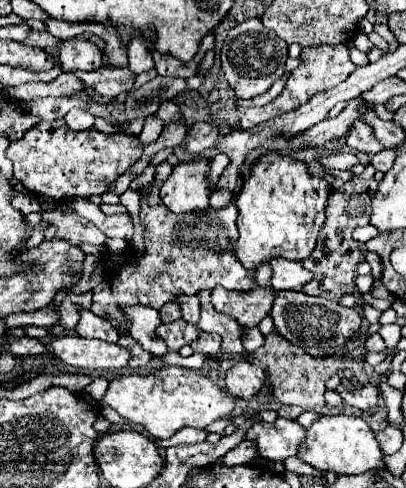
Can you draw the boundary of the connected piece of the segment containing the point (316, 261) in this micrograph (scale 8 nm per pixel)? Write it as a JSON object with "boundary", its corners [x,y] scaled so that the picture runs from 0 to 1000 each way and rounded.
{"boundary":[[[904,338],[889,359],[874,359],[865,371],[855,371],[835,387],[820,387],[815,412],[805,416],[805,453],[781,490],[781,506],[756,531],[741,535],[751,551],[766,551],[776,559],[771,576],[751,580],[751,588],[741,592],[746,600],[791,605],[791,609],[835,617],[845,605],[874,596],[874,559],[884,539],[899,535],[899,514],[884,506],[879,494],[869,494],[865,482],[879,465],[909,461],[914,408],[924,404],[924,387],[938,367],[943,367],[943,355],[929,350],[919,338]]]}

